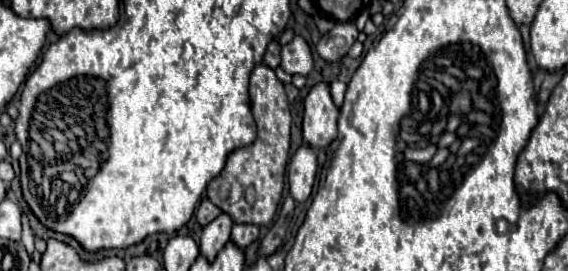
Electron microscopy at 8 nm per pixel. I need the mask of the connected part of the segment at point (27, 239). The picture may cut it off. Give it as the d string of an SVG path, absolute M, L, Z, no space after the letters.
M22 213L22 243L28 249L28 253L32 255L34 253L34 235L32 235L32 229L30 229L28 215L24 215L24 213Z

